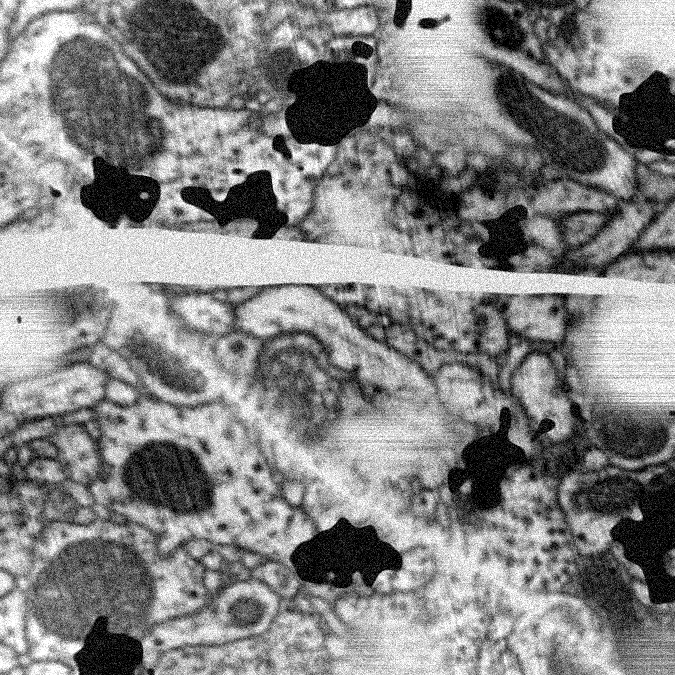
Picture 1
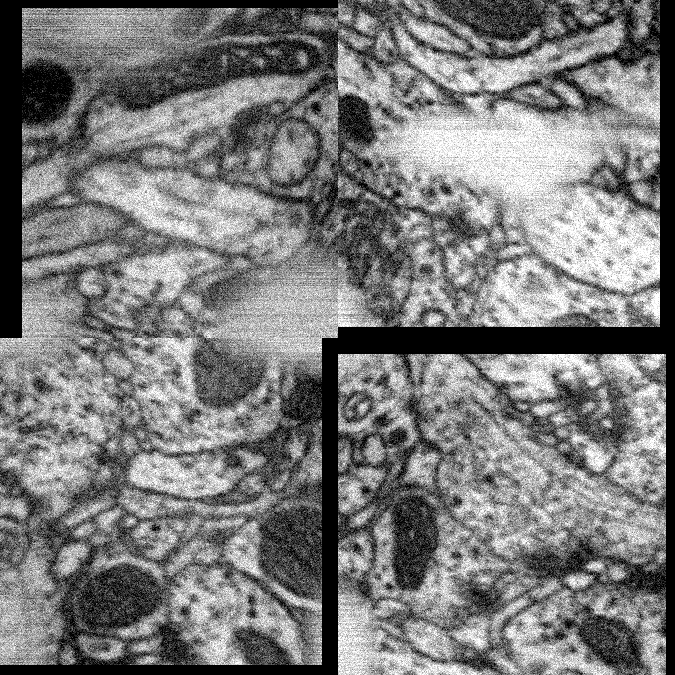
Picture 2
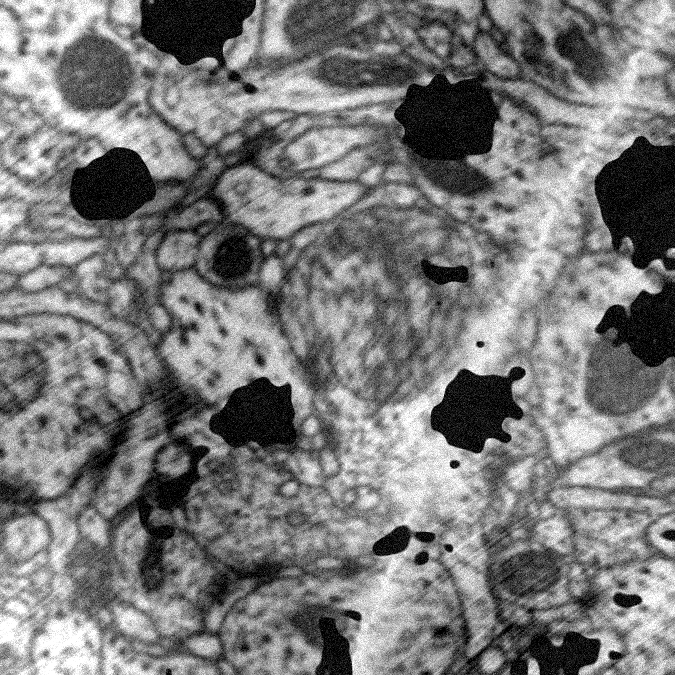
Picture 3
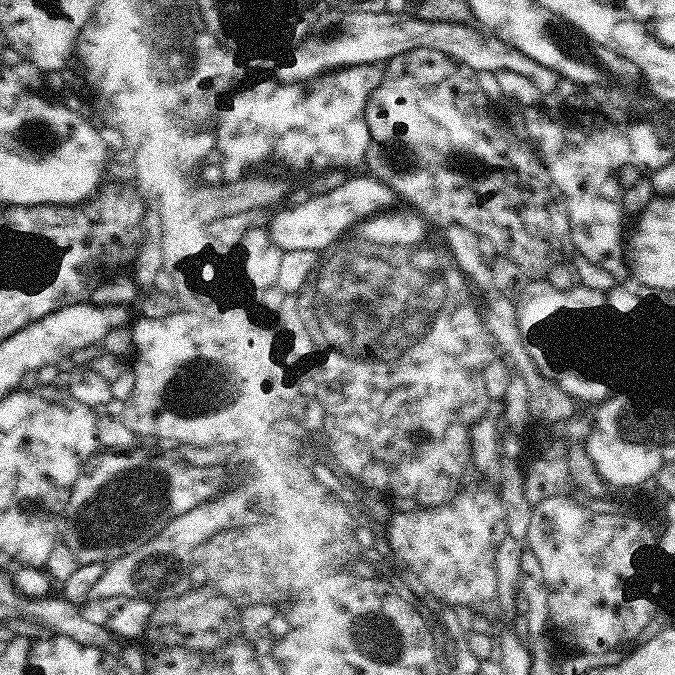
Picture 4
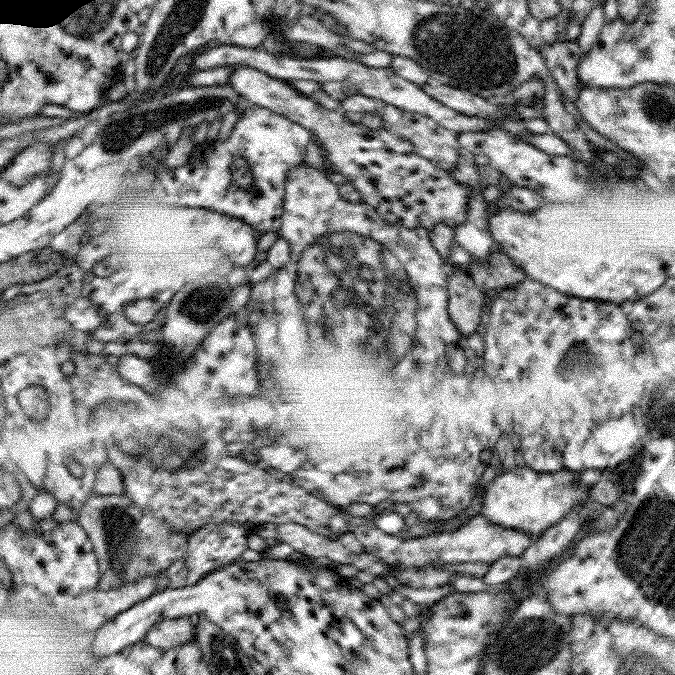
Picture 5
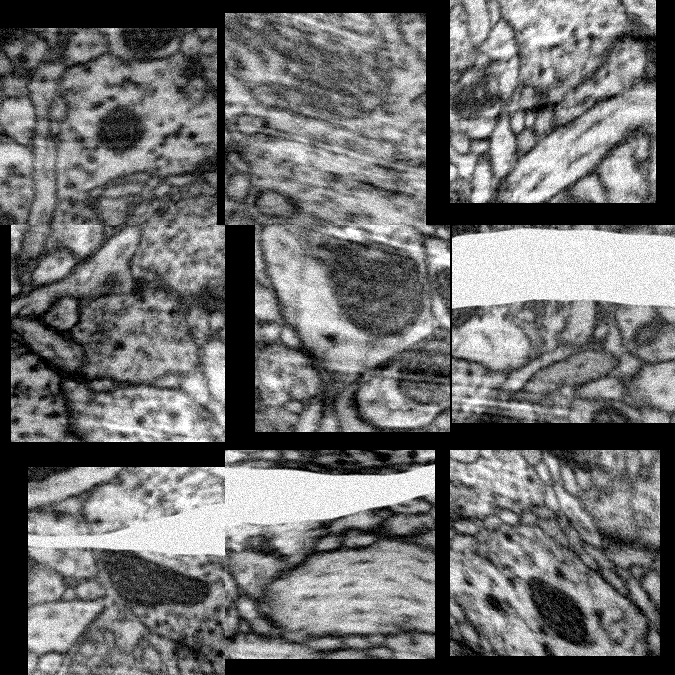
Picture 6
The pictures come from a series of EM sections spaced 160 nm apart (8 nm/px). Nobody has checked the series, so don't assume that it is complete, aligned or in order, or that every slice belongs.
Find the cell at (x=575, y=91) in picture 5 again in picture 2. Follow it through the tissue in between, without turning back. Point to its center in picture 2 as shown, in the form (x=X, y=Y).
(x=592, y=9)

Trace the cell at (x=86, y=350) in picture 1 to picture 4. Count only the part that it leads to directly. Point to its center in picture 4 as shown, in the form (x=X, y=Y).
(x=122, y=289)

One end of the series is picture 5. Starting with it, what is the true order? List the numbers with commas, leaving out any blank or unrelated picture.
5, 2, 3, 6, 4, 1

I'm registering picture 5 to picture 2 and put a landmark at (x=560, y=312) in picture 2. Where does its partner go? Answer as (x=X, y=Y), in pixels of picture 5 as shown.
(x=561, y=342)

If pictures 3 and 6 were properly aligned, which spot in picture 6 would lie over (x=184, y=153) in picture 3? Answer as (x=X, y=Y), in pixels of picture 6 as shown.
(x=538, y=346)

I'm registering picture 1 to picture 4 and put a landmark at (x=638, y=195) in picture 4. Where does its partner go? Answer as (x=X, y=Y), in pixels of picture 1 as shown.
(x=584, y=237)

